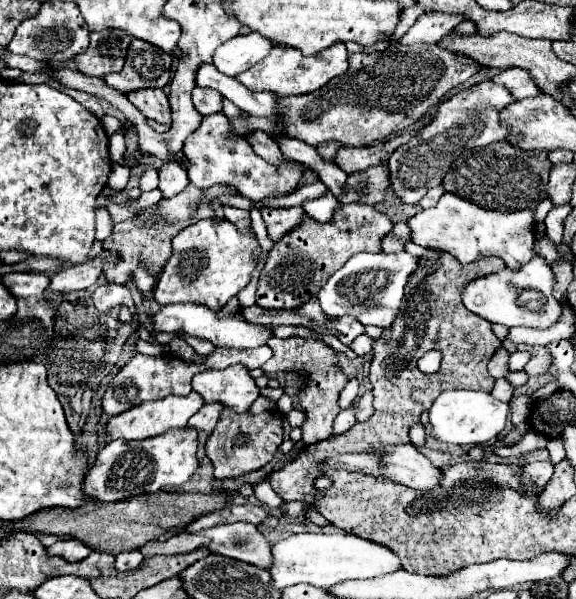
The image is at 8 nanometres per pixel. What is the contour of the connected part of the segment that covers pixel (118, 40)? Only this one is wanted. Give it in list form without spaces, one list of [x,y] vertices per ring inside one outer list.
[[[108,28],[90,34],[90,48],[74,56],[76,68],[86,76],[102,78],[108,72],[120,72],[124,66],[126,50],[134,38],[124,30]]]

